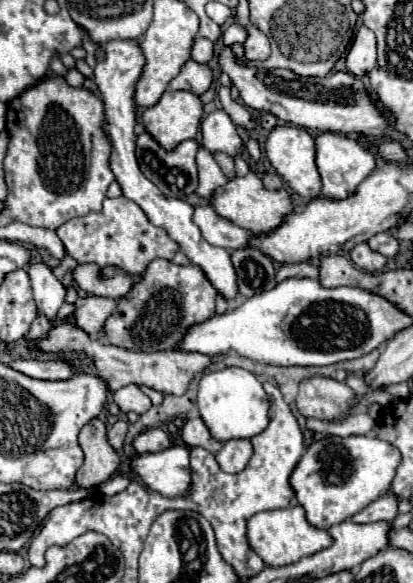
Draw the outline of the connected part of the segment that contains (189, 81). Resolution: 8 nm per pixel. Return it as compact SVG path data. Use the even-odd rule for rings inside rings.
M188 60L188 64L184 64L184 68L176 76L176 80L172 80L170 88L172 90L188 90L188 92L194 92L200 96L210 88L210 84L212 84L210 68L194 62L194 60Z

